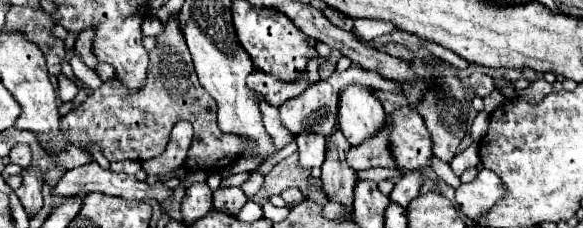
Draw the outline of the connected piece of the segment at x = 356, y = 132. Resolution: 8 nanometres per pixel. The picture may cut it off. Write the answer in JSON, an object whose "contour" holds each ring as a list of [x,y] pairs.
{"contour":[[[352,83],[340,93],[338,125],[352,145],[360,145],[366,137],[370,137],[384,119],[386,113],[382,103],[366,87]]]}

